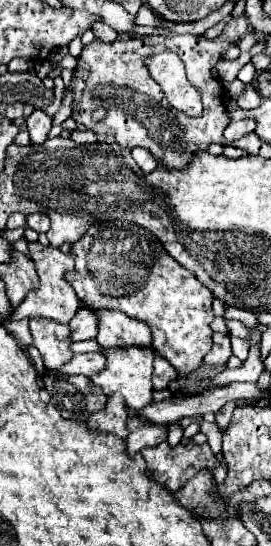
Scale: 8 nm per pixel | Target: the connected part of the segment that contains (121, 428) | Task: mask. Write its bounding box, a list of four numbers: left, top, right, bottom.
[87,392,129,438]

